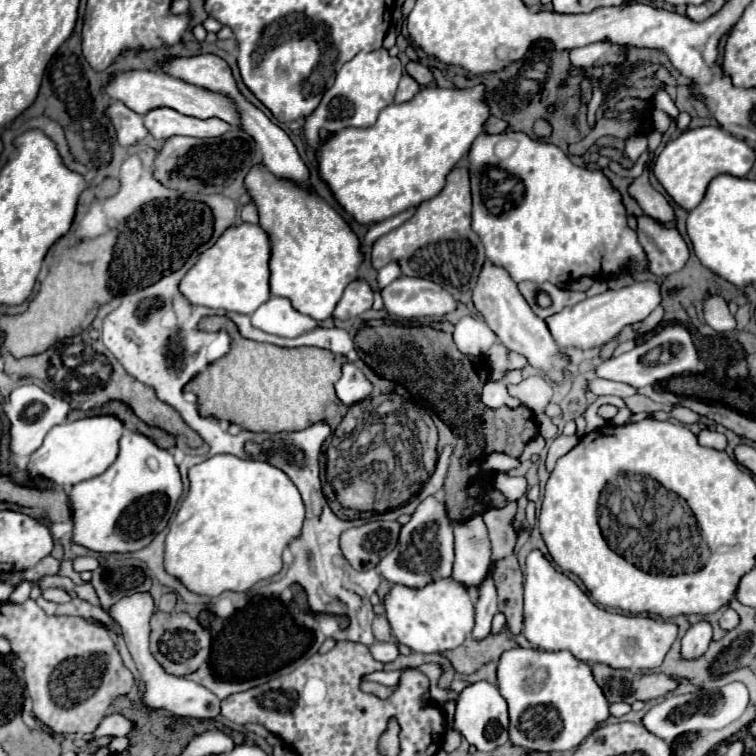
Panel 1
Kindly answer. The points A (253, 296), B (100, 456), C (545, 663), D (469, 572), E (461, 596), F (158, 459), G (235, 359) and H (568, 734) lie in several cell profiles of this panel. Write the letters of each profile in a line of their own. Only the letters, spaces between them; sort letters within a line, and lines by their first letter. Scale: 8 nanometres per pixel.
A
B
C H
D
E
F
G

